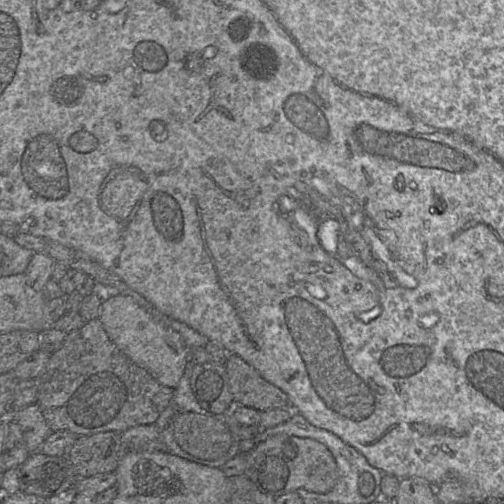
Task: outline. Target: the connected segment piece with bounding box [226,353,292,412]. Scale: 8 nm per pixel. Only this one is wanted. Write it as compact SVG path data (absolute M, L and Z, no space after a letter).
M228 353L226 371L229 389L237 405L251 407L260 412L292 407L284 391L266 381L238 355Z

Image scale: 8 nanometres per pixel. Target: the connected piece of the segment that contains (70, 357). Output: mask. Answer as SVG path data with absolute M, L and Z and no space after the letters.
M97 318L67 333L62 346L50 355L44 373L38 378L36 404L51 432L67 430L77 436L107 431L122 433L131 427L153 424L170 403L174 390L163 386L145 369L133 363L111 341Z

